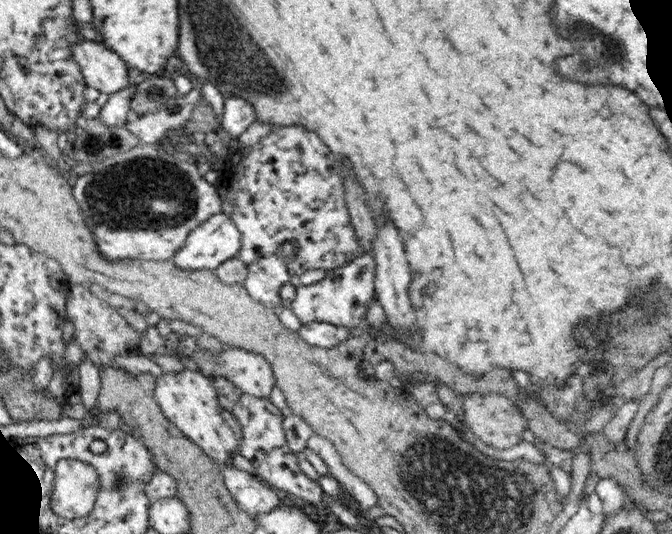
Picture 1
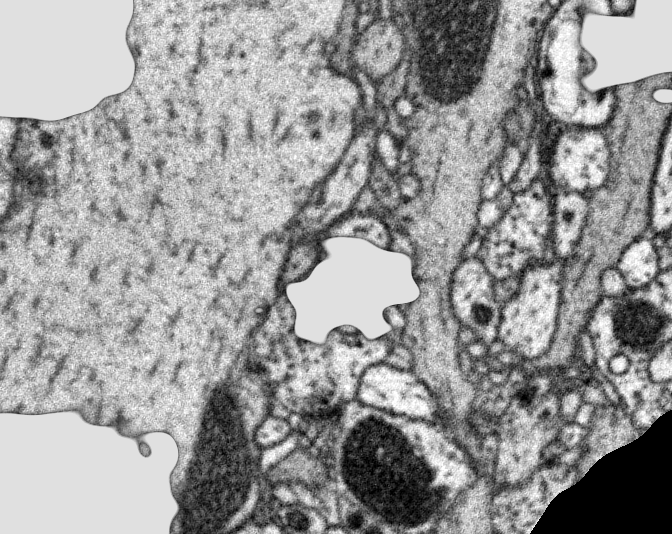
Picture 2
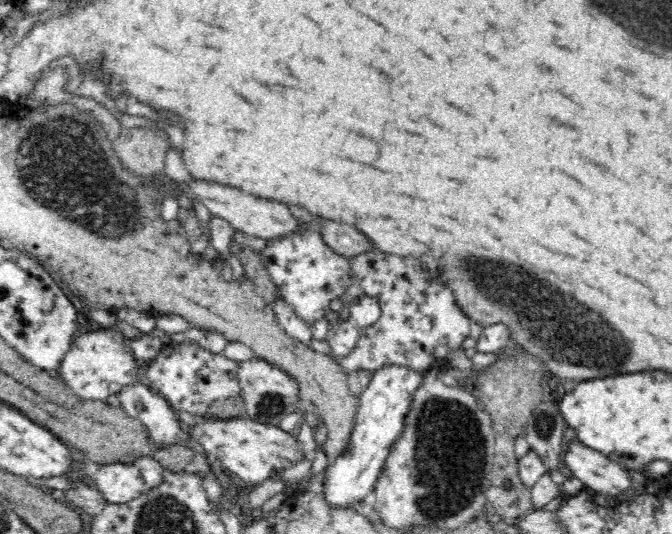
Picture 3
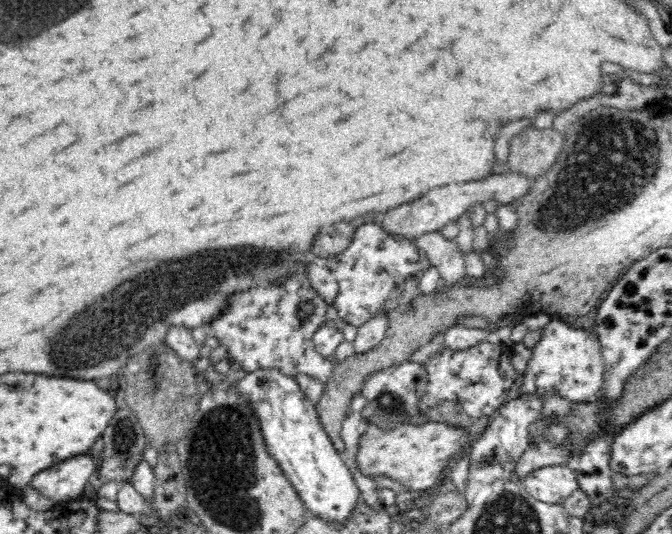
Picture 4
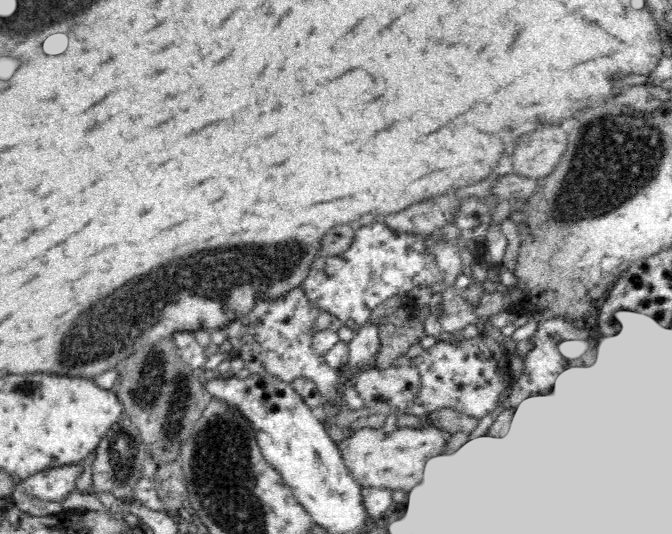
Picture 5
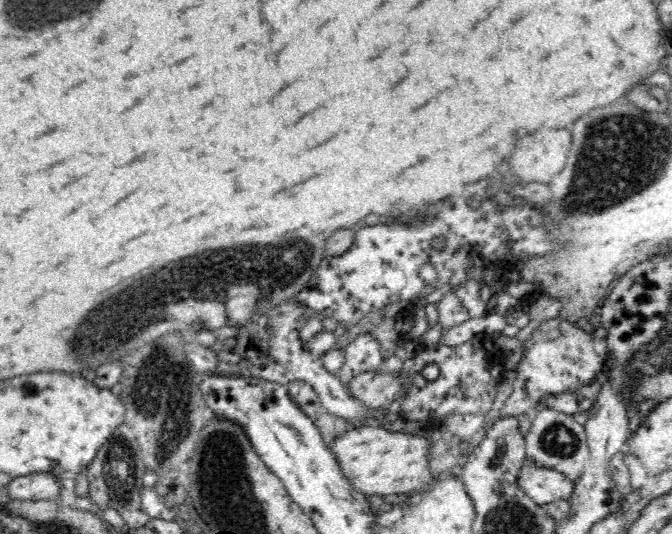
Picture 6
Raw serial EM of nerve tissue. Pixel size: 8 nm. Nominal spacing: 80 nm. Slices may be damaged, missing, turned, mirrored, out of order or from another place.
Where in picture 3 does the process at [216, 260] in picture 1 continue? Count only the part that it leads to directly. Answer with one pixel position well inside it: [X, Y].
[379, 417]

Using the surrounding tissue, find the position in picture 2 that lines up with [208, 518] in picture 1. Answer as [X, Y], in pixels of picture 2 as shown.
[615, 232]

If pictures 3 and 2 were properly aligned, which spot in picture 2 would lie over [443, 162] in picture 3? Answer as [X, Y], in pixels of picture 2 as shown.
[185, 272]

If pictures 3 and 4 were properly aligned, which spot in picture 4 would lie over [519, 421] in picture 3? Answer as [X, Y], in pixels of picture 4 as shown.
[152, 421]

